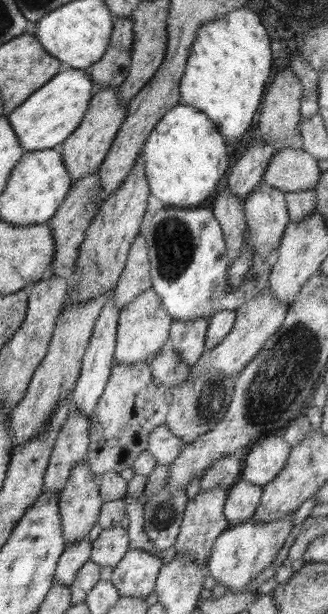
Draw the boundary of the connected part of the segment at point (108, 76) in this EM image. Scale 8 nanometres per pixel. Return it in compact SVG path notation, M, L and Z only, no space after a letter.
M130 17L113 18L113 31L107 51L86 71L93 84L93 94L108 86L121 86L129 73L133 51L133 20Z

